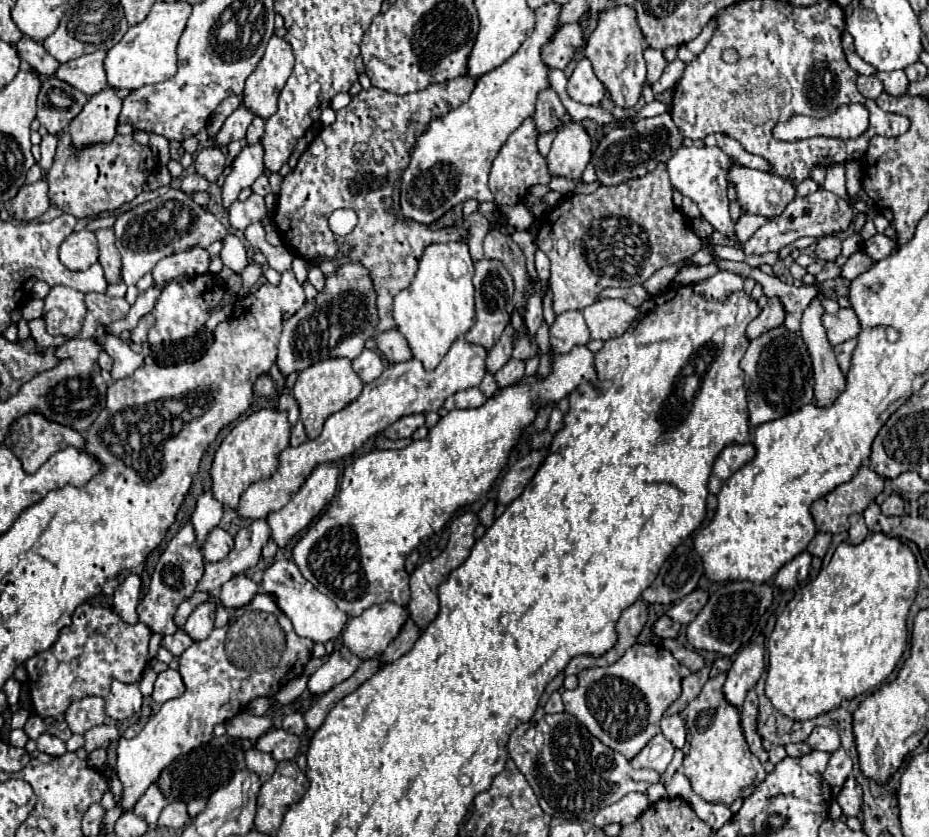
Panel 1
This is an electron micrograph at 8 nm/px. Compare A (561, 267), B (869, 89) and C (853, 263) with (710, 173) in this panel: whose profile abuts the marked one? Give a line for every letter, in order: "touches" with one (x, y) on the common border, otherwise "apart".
A: touches (668, 176)
B: apart
C: apart

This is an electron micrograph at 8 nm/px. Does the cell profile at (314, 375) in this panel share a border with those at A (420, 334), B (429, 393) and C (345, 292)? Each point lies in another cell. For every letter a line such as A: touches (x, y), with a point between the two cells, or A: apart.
A: apart
B: touches (336, 411)
C: touches (324, 359)

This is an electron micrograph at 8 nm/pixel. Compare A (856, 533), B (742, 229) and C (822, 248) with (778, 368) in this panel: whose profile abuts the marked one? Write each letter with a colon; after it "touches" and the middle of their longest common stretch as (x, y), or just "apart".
A: apart
B: apart
C: apart

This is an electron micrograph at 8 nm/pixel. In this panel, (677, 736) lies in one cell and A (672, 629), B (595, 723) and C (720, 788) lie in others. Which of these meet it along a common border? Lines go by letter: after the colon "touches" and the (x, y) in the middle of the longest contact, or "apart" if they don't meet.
A: apart
B: touches (659, 723)
C: touches (685, 730)

